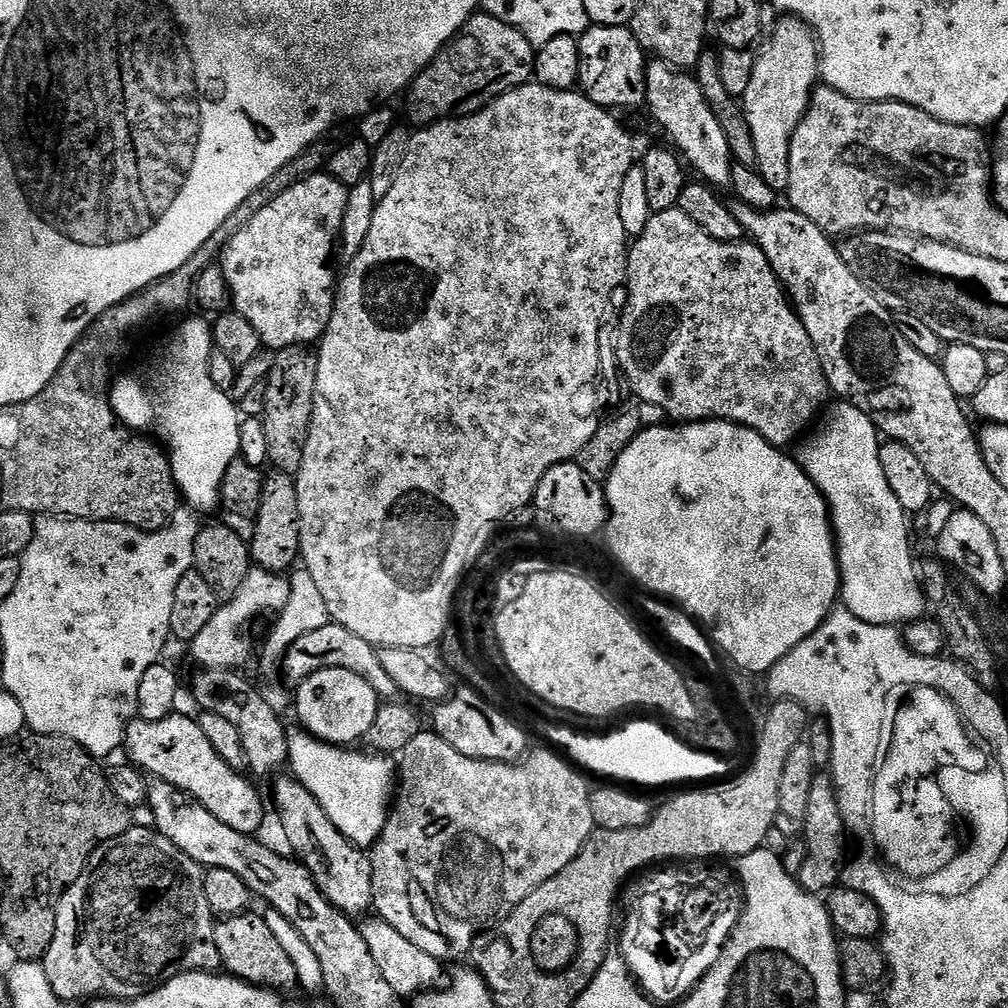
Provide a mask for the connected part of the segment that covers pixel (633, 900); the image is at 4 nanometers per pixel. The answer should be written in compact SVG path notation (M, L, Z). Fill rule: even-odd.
M642 882L642 886L638 886L640 896L634 896L636 890L626 890L626 895L622 900L622 906L638 906L640 910L636 910L636 912L634 910L623 910L624 933L620 936L618 948L636 983L657 1005L672 1003L672 1005L675 1005L685 996L694 994L702 986L702 978L704 977L698 976L698 974L705 974L712 969L714 962L718 962L718 958L722 954L724 943L729 938L729 933L724 930L717 930L713 935L707 935L705 939L702 939L702 956L700 954L694 954L694 956L686 954L686 960L664 960L662 958L664 954L656 952L648 944L652 938L660 938L660 928L662 928L660 918L668 910L668 901L675 901L675 904L678 904L678 896L682 892L676 892L676 890L685 890L685 888L676 888L676 884L678 882L674 882L669 888L656 886L658 890L650 892L648 884Z

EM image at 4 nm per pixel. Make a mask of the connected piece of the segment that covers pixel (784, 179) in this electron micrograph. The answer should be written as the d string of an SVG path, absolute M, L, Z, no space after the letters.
M795 16L777 19L771 32L768 45L755 53L754 72L750 74L750 86L746 86L742 107L754 138L754 167L780 194L788 187L790 138L798 122L802 122L820 80L820 50L815 32Z

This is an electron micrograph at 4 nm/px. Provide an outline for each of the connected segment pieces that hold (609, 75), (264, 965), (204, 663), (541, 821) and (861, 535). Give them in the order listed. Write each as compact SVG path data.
M602 26L589 27L580 41L580 83L579 91L590 98L598 106L609 110L616 108L645 107L646 78L649 61L643 46L634 38L631 27Z
M241 914L223 917L214 930L214 942L218 945L218 954L223 971L237 980L254 984L258 988L285 990L297 983L294 962L282 950L278 938L274 938L270 926L266 926L263 915Z
M249 567L246 582L236 593L219 605L210 618L210 623L198 634L198 638L190 641L192 656L201 665L201 669L214 671L244 670L248 659L253 659L252 640L244 633L247 624L255 622L259 616L275 617L290 599L291 582L287 575L279 572L268 572L265 568Z
M421 730L413 740L406 745L406 750L398 753L398 787L394 792L394 807L389 811L388 821L382 830L382 834L377 838L375 844L370 849L372 857L372 885L374 894L372 895L372 907L375 915L386 921L402 938L414 942L418 950L426 950L435 960L447 962L447 960L460 960L469 955L472 950L474 938L481 932L495 928L500 921L505 920L520 903L542 882L550 882L554 874L566 870L574 858L586 846L586 842L591 838L593 832L597 831L594 822L594 814L590 814L590 784L587 784L578 773L577 769L563 755L552 752L529 751L524 759L516 761L514 764L503 764L502 762L486 762L478 758L466 758L466 754L458 754L450 742L446 742L434 730Z
M836 402L836 405L830 408L799 441L800 449L794 452L794 459L814 482L814 486L818 486L828 503L828 514L832 518L832 535L836 541L836 561L840 564L839 599L843 607L862 618L862 622L893 626L910 624L925 615L926 601L918 579L917 561L912 561L914 549L909 539L909 513L904 512L898 498L894 498L894 490L890 490L889 484L886 483L886 474L882 474L882 462L878 462L881 433L877 432L870 417L858 410L858 406Z

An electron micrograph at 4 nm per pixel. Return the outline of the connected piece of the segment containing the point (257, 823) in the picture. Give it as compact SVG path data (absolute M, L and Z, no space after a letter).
M180 715L167 716L162 718L162 722L146 722L139 718L133 720L124 732L123 747L126 752L128 748L129 758L127 759L136 768L147 773L149 777L162 778L166 782L170 782L170 786L178 786L178 790L190 794L199 804L206 806L206 810L210 814L214 814L214 818L218 818L218 822L226 822L226 826L230 826L230 830L238 830L247 836L259 833L259 828L264 824L264 804L260 801L255 786L244 777L244 774L229 767L226 762L222 762L222 758L218 758L214 746L210 746L206 734L202 734L199 723L193 717L191 720L188 716Z

